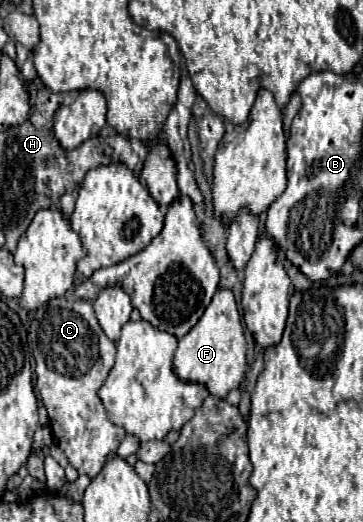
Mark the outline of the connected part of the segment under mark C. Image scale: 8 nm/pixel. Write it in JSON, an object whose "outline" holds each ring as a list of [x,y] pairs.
{"outline":[[[55,297],[37,309],[29,327],[29,347],[35,357],[35,389],[49,411],[53,437],[69,463],[93,479],[103,469],[107,453],[113,453],[127,435],[121,425],[111,423],[97,395],[113,369],[115,343],[103,333],[91,301]]]}

